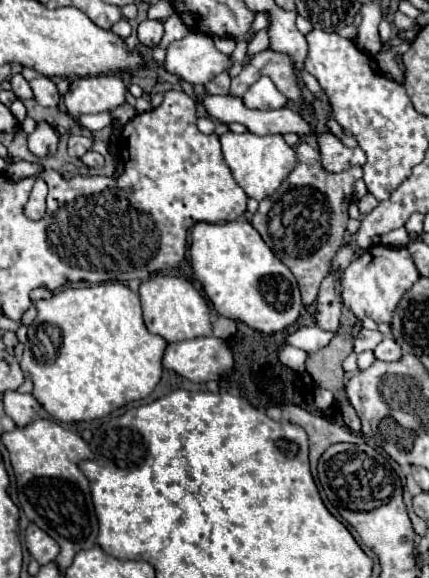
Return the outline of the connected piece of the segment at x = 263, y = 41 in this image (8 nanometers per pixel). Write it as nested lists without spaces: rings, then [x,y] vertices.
[[[264,28],[262,32],[258,32],[258,34],[254,36],[254,40],[250,42],[250,46],[248,46],[248,54],[246,54],[244,64],[248,64],[248,60],[250,60],[250,56],[252,56],[252,54],[262,52],[262,50],[266,50],[266,48],[270,46],[270,36],[266,34],[266,30],[268,30],[268,28]]]

